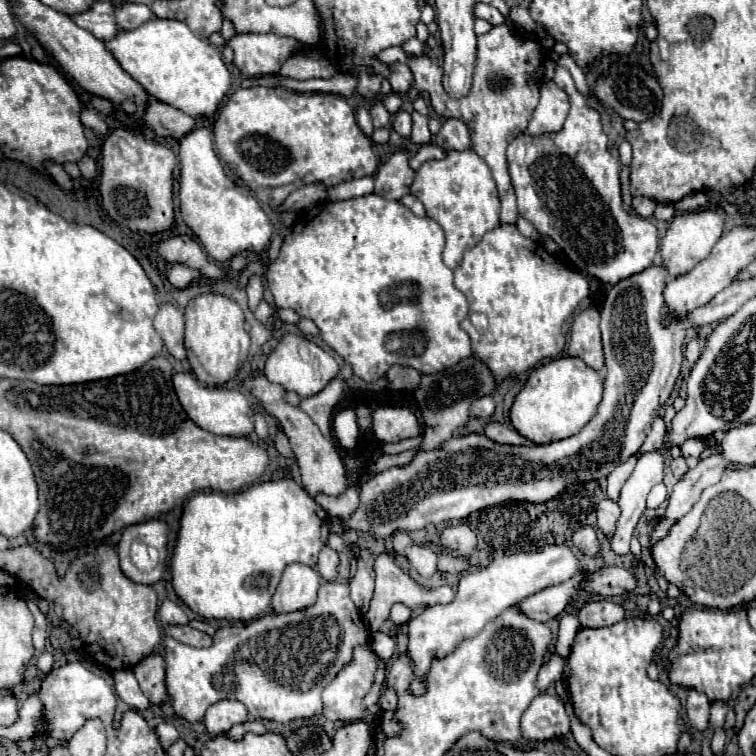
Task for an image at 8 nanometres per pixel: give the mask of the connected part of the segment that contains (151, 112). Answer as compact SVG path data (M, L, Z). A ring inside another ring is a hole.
M148 100L146 110L144 110L144 124L154 130L158 136L170 136L170 138L182 138L186 136L194 124L196 118L184 114L182 110L158 102L158 100Z

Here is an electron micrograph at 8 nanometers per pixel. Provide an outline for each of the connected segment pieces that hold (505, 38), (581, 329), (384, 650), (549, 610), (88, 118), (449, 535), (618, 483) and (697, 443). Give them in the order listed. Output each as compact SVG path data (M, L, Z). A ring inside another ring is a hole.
M506 24L494 26L488 34L478 36L478 62L474 70L474 84L466 98L456 100L446 94L442 88L442 66L432 62L426 56L406 56L402 48L388 48L380 52L380 60L386 62L404 62L414 72L414 86L408 92L408 96L414 100L418 92L428 92L430 106L436 110L438 116L444 118L458 118L462 120L472 134L470 148L488 164L492 178L496 180L498 196L500 196L500 222L516 224L518 208L516 208L516 194L512 190L508 164L506 164L506 146L516 136L522 134L532 118L532 112L538 104L538 84L534 80L534 74L538 66L544 62L542 48L538 42L524 38L520 34L514 34L512 28Z
M596 308L582 310L572 322L572 332L568 342L568 356L582 358L594 370L600 370L604 366L598 322L600 322L600 314Z
M372 632L370 636L372 636L372 648L380 654L380 658L384 662L388 662L390 656L394 654L394 646L396 646L394 638L388 636L388 634L384 634L384 632Z
M578 572L574 578L570 578L568 582L556 584L556 586L548 586L528 598L524 598L516 608L526 614L532 620L538 622L550 622L554 620L568 604L568 600L580 592L580 584L584 582L588 572Z
M84 108L80 114L80 120L84 122L86 128L92 128L96 134L108 134L108 126L102 120L102 116L94 108Z
M458 524L458 526L446 526L440 534L440 546L456 552L458 556L470 558L476 552L476 532L468 524Z
M628 458L626 462L622 462L620 466L616 466L610 476L608 476L608 488L606 488L606 494L610 500L618 500L620 496L620 490L624 486L624 482L630 478L632 470L634 470L634 464L636 464L636 458Z
M692 440L692 442L686 442L686 444L682 446L682 456L684 456L684 458L688 458L688 456L700 458L702 450L704 450L704 442L702 442L702 440Z

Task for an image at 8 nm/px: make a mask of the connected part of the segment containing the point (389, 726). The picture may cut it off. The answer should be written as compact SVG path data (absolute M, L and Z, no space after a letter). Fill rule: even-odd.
M390 710L390 712L384 712L382 730L384 730L384 734L386 734L388 738L398 736L398 734L402 732L402 722L400 722L400 720L394 716L394 712L392 712L392 710Z

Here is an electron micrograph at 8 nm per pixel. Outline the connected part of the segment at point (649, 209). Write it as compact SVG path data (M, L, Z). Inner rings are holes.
M636 196L636 198L634 198L634 202L632 202L632 206L634 206L634 210L636 210L640 216L650 218L650 216L654 214L654 210L656 210L658 202L656 202L656 200L652 200L652 198L646 198L646 196Z

